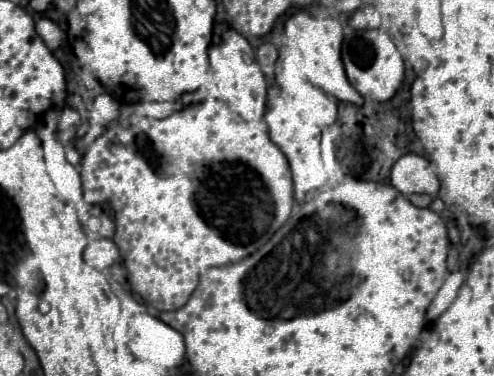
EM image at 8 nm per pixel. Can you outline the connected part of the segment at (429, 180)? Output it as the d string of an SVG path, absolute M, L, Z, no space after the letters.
M416 153L402 155L394 163L390 183L406 197L412 193L436 195L440 189L440 181L438 181L436 173L432 171L430 163Z

